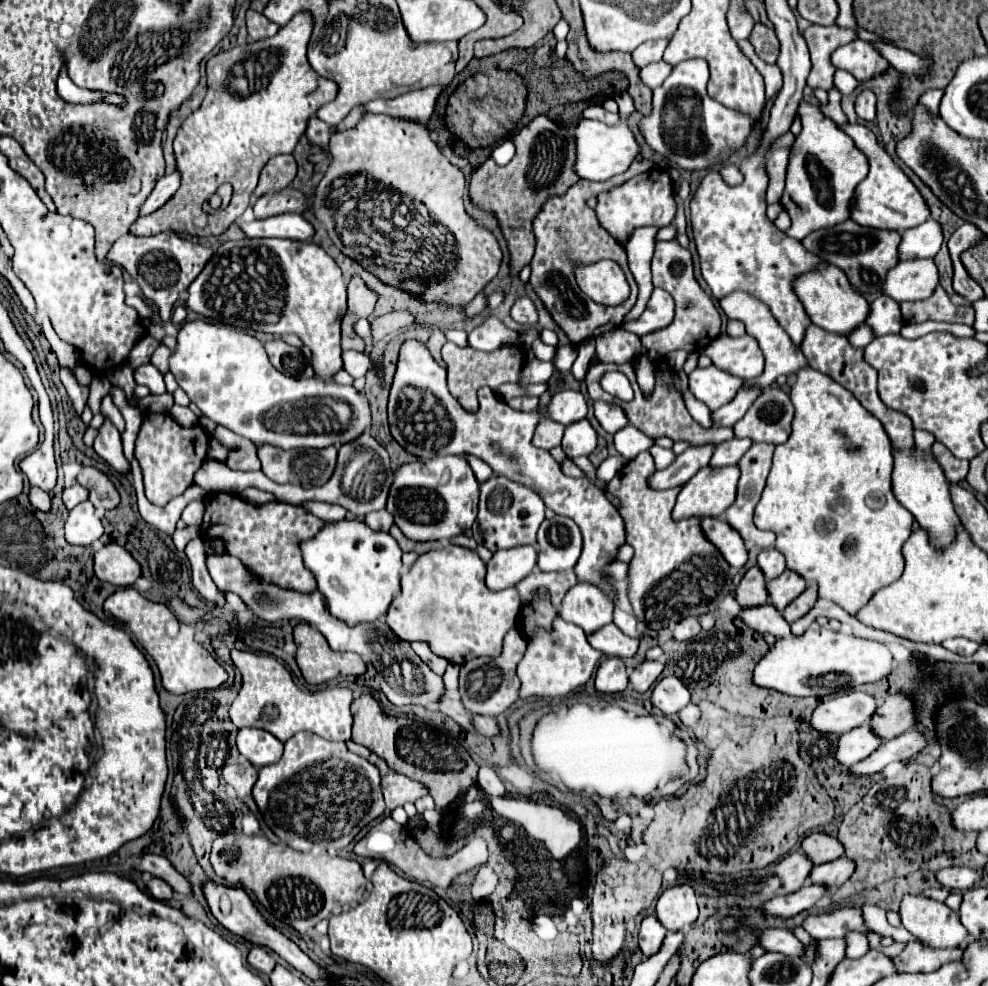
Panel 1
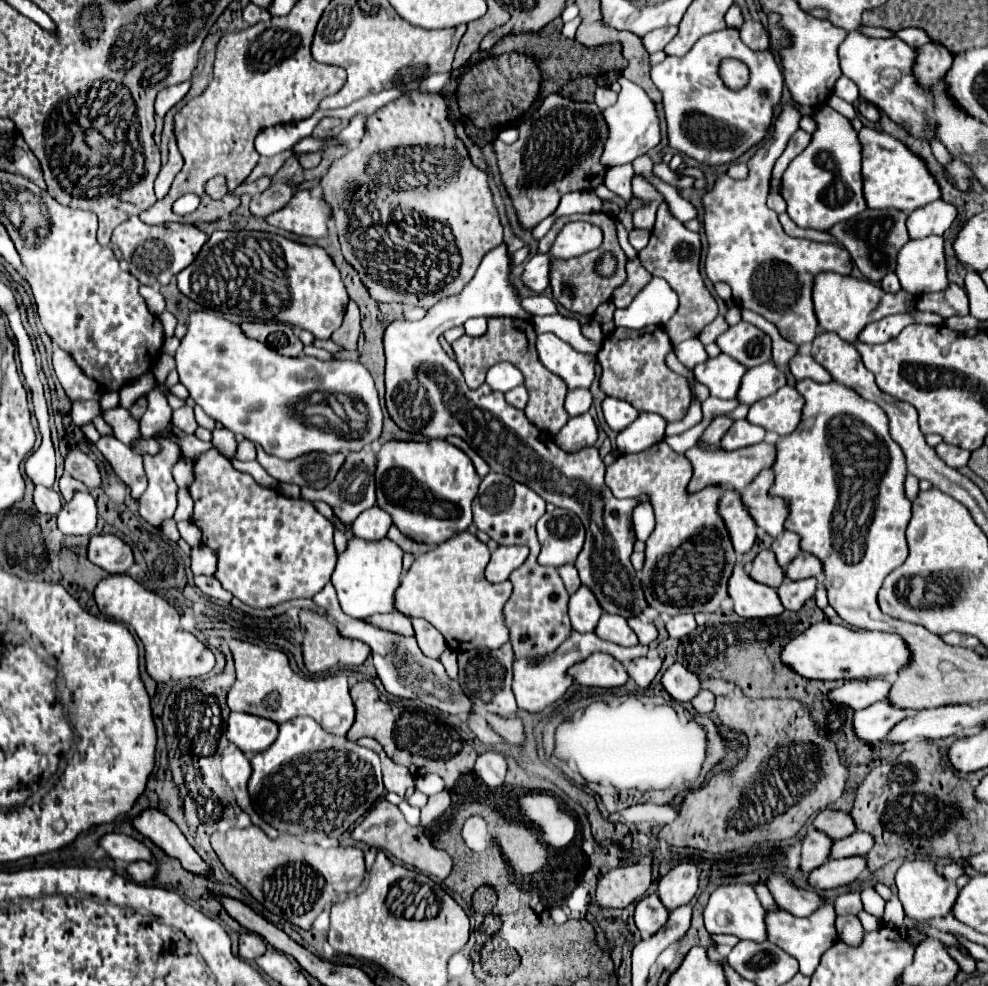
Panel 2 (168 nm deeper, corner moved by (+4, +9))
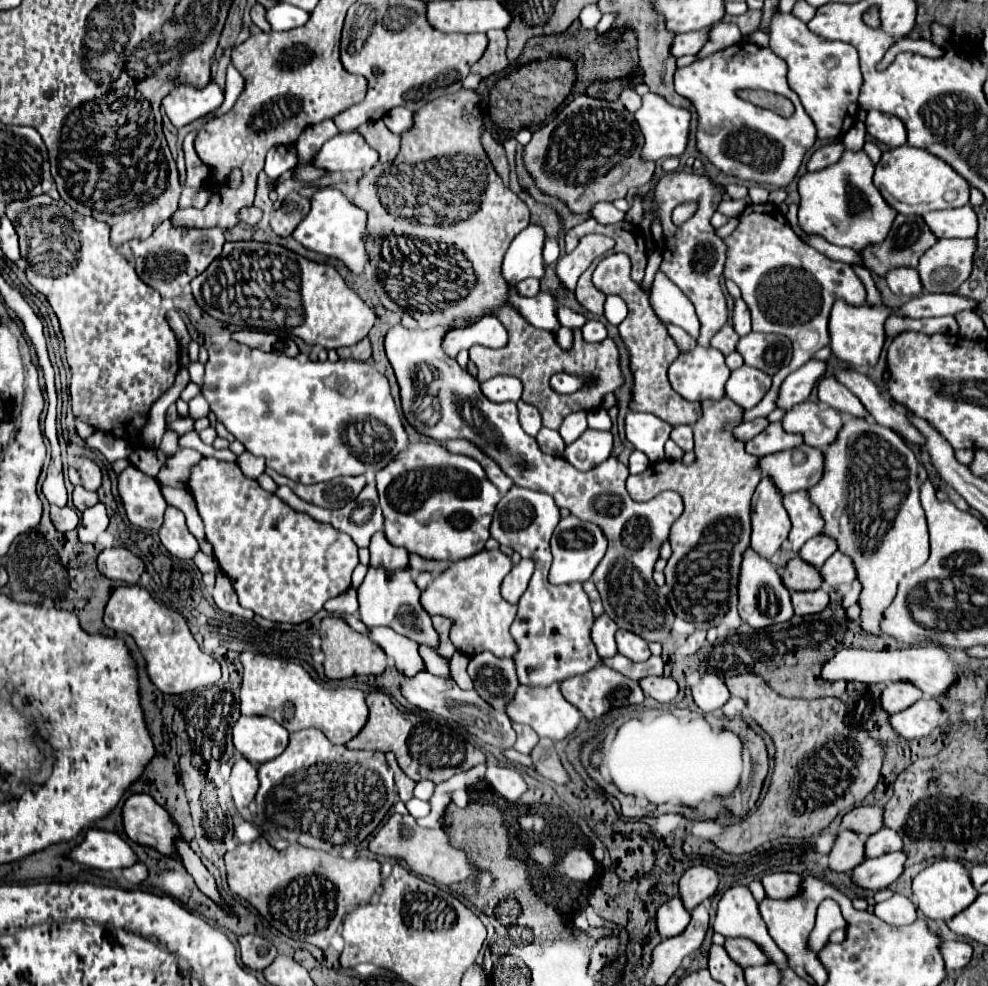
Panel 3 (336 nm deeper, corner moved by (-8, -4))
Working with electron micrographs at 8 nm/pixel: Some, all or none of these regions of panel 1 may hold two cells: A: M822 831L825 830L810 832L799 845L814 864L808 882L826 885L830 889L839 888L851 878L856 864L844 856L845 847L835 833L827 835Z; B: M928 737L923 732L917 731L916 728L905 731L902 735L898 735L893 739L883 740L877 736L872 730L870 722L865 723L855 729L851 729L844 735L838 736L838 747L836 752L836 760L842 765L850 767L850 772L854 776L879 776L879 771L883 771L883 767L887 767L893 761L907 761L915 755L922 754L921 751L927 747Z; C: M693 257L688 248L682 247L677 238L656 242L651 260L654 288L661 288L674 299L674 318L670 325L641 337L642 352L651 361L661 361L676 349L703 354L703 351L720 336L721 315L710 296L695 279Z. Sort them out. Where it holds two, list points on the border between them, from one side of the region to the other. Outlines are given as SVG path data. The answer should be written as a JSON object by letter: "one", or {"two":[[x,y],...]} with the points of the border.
{"A":{"two":[[844,856],[829,860],[814,865]]},"B":{"two":[[884,740],[876,749],[850,767]]},"C":"one"}

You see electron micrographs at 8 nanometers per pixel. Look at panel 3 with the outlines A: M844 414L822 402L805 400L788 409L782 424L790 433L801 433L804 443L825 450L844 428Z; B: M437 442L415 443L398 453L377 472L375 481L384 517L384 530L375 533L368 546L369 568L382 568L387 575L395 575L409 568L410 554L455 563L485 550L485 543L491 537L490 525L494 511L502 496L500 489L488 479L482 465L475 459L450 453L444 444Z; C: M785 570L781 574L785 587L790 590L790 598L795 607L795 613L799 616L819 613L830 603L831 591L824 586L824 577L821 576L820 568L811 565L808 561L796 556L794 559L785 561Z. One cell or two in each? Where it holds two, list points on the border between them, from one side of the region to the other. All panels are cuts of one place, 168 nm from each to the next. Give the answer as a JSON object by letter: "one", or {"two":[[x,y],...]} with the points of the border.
{"A":"one","B":{"two":[[383,531],[384,537],[391,544],[403,547],[409,554]]},"C":{"two":[[824,587],[812,590],[790,590]]}}

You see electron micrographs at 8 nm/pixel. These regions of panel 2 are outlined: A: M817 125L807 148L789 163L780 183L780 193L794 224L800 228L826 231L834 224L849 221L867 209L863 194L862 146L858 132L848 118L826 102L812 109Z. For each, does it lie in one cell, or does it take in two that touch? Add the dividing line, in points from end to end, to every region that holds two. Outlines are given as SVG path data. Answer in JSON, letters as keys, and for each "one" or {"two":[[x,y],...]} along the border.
{"A":"one"}

